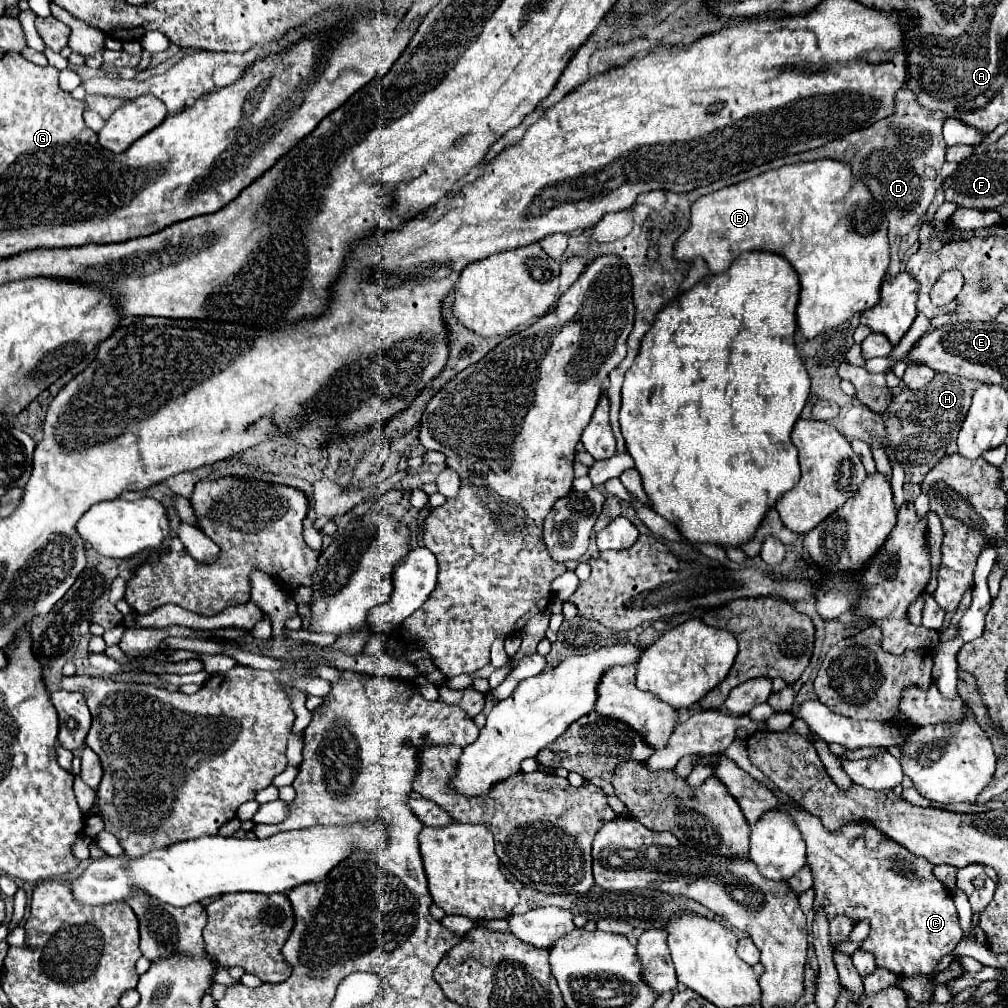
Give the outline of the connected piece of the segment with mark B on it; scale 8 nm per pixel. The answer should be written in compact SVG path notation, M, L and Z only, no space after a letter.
M837 159L791 163L723 187L691 205L691 225L677 241L677 255L689 259L689 263L693 257L703 257L711 273L721 273L729 269L737 257L733 249L767 249L781 253L795 267L801 279L797 325L807 339L813 339L879 303L881 283L889 267L887 217L869 187L853 175L851 165Z

